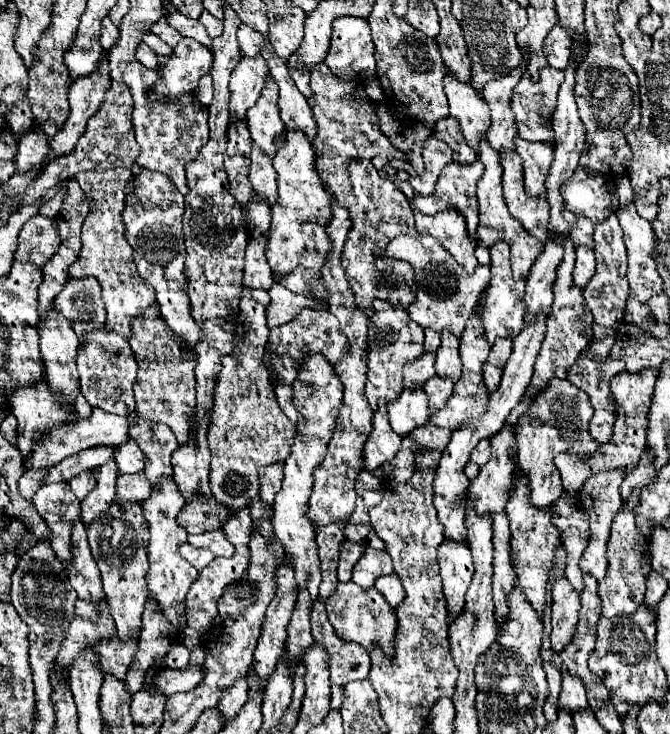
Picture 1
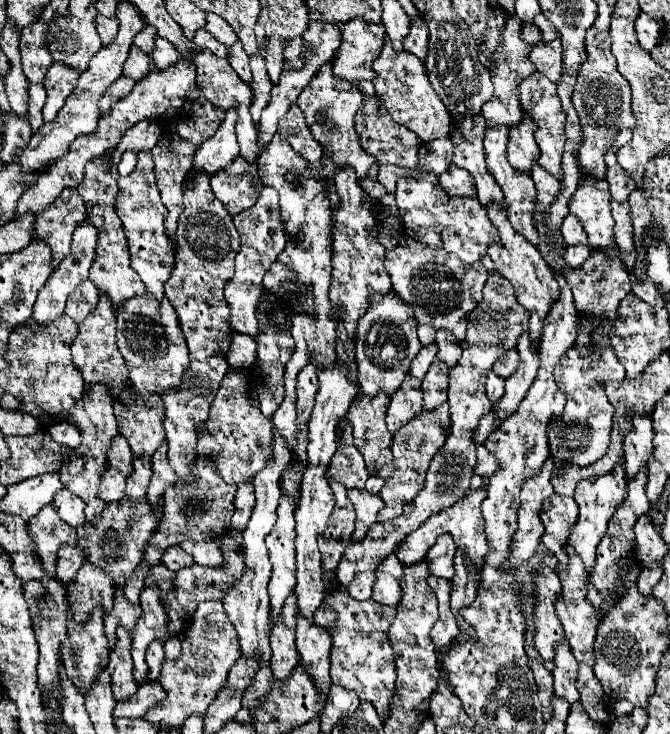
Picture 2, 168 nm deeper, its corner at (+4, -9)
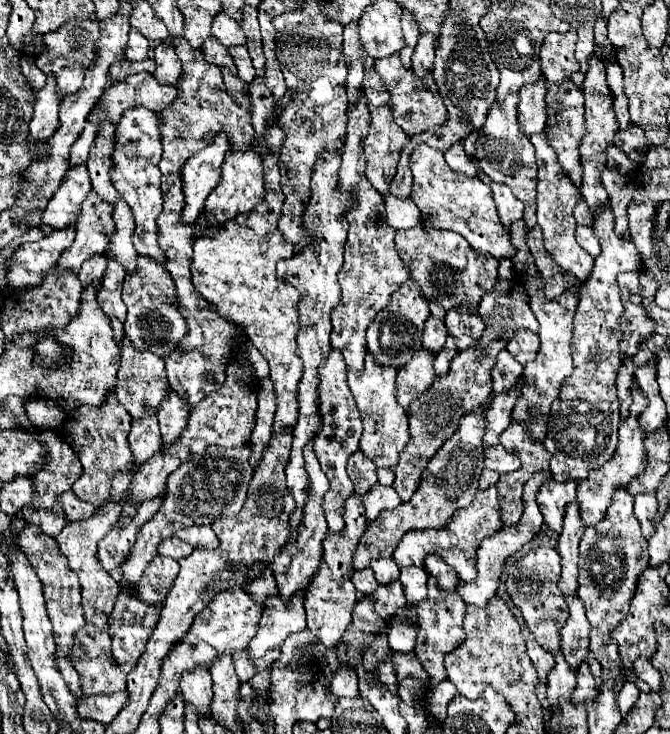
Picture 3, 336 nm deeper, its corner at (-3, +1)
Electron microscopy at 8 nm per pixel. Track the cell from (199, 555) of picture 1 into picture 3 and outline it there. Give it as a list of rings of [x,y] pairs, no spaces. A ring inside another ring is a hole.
[[[176,536],[164,540],[162,546],[158,546],[158,554],[160,554],[160,556],[168,556],[168,558],[174,558],[174,560],[188,556],[192,550],[194,550],[194,548],[192,548],[188,542],[184,542],[184,540],[176,538]]]

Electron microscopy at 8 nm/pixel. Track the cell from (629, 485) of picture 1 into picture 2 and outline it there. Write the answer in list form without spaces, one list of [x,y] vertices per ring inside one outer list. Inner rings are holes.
[[[633,416],[633,432],[629,432],[623,440],[623,452],[627,462],[627,478],[633,478],[643,464],[651,458],[653,452],[653,432],[651,432],[651,416]]]

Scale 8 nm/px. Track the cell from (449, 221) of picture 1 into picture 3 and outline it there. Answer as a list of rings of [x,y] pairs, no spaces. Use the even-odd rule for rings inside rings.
[[[426,144],[414,148],[410,156],[410,170],[414,174],[410,198],[420,208],[424,226],[458,232],[470,242],[470,246],[478,254],[490,254],[498,260],[514,254],[516,248],[512,246],[510,236],[498,218],[492,190],[488,184],[478,180],[478,176],[466,178],[456,174],[454,170],[450,170],[450,166],[446,166],[444,154]]]

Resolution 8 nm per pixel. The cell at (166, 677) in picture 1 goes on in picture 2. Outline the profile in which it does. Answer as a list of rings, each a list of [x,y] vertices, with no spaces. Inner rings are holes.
[[[143,682],[139,684],[135,696],[131,700],[119,700],[115,706],[115,718],[141,718],[149,708],[163,700],[165,692],[159,682]]]

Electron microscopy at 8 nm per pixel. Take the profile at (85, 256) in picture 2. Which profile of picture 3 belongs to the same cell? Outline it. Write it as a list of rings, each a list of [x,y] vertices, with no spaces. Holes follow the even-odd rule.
[[[90,192],[76,222],[76,240],[62,252],[56,268],[66,272],[78,272],[84,260],[90,260],[96,254],[102,254],[114,234],[114,220],[110,218],[110,206],[100,202],[100,198]]]

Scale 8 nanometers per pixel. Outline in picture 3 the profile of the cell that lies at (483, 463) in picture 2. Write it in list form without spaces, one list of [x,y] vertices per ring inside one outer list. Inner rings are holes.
[[[498,444],[498,446],[488,446],[488,448],[484,450],[484,466],[486,466],[488,470],[496,470],[496,472],[500,472],[500,474],[506,474],[506,472],[518,470],[520,462],[518,462],[518,458],[516,458],[514,454],[506,452],[506,450]]]

